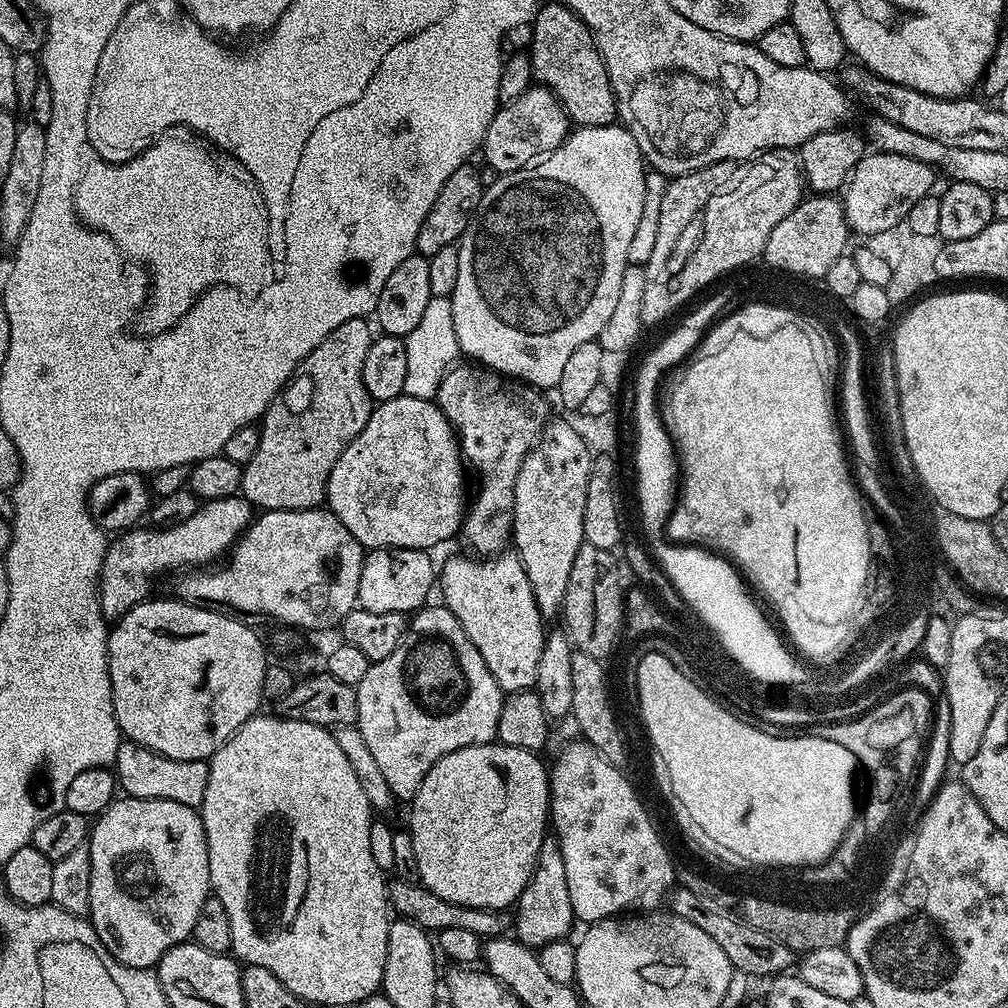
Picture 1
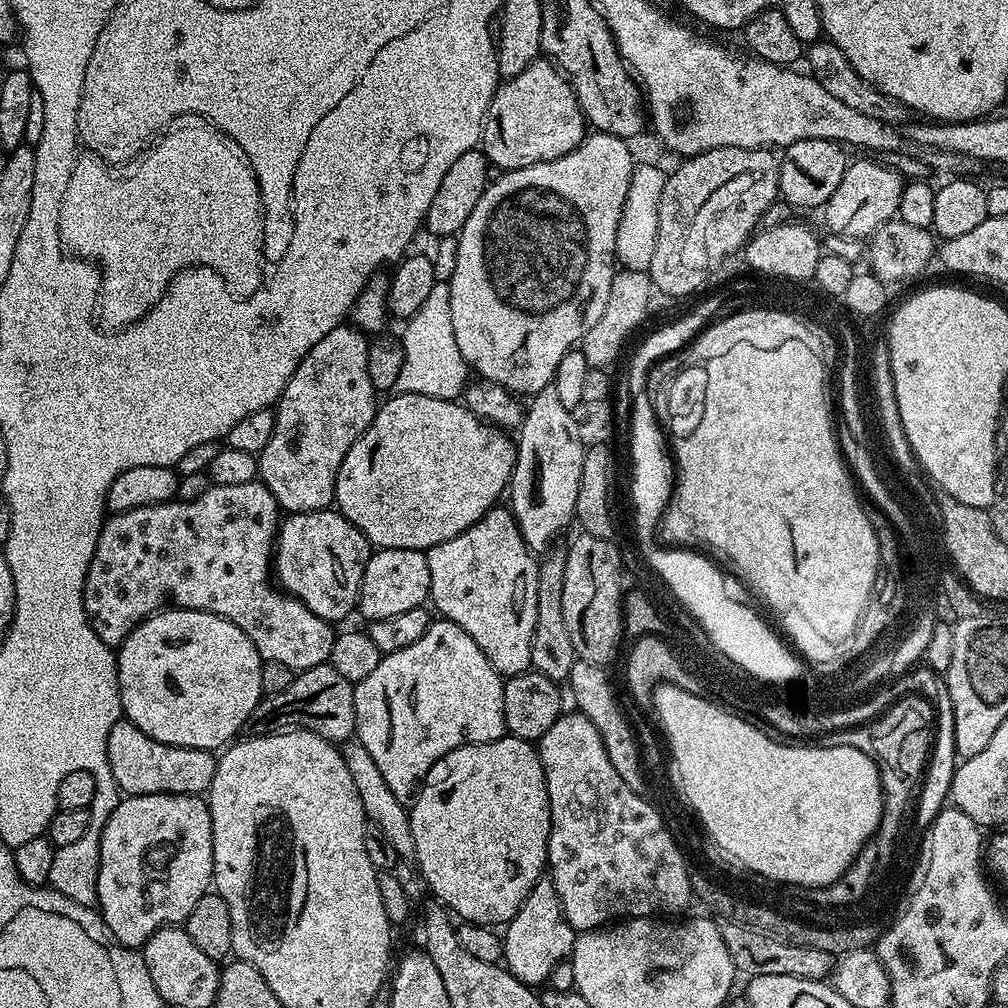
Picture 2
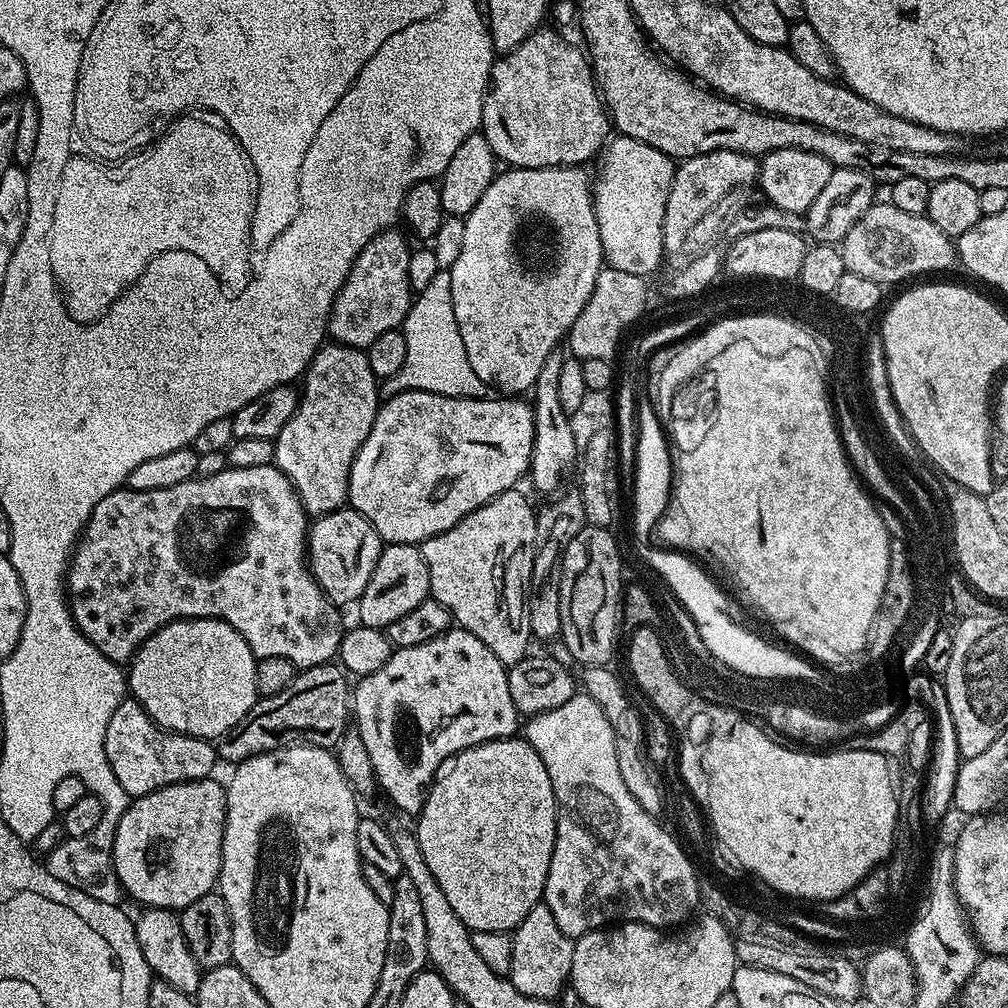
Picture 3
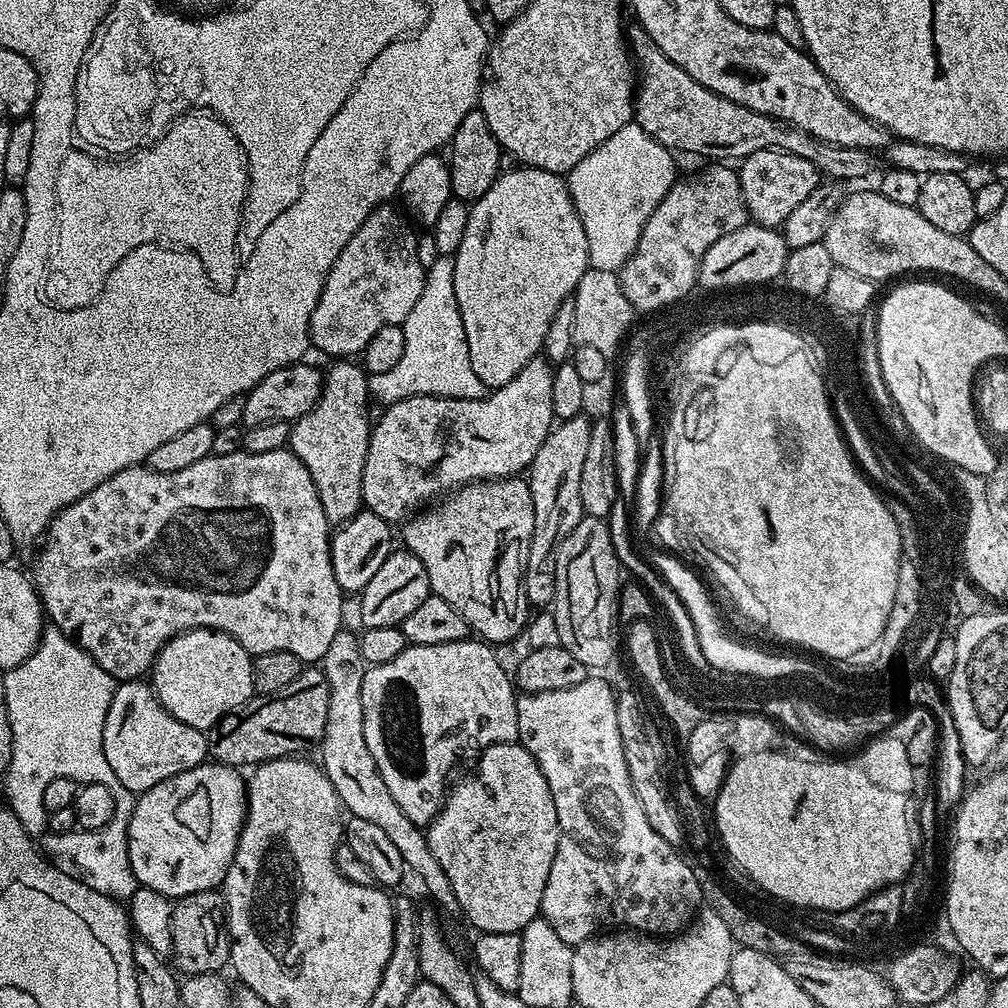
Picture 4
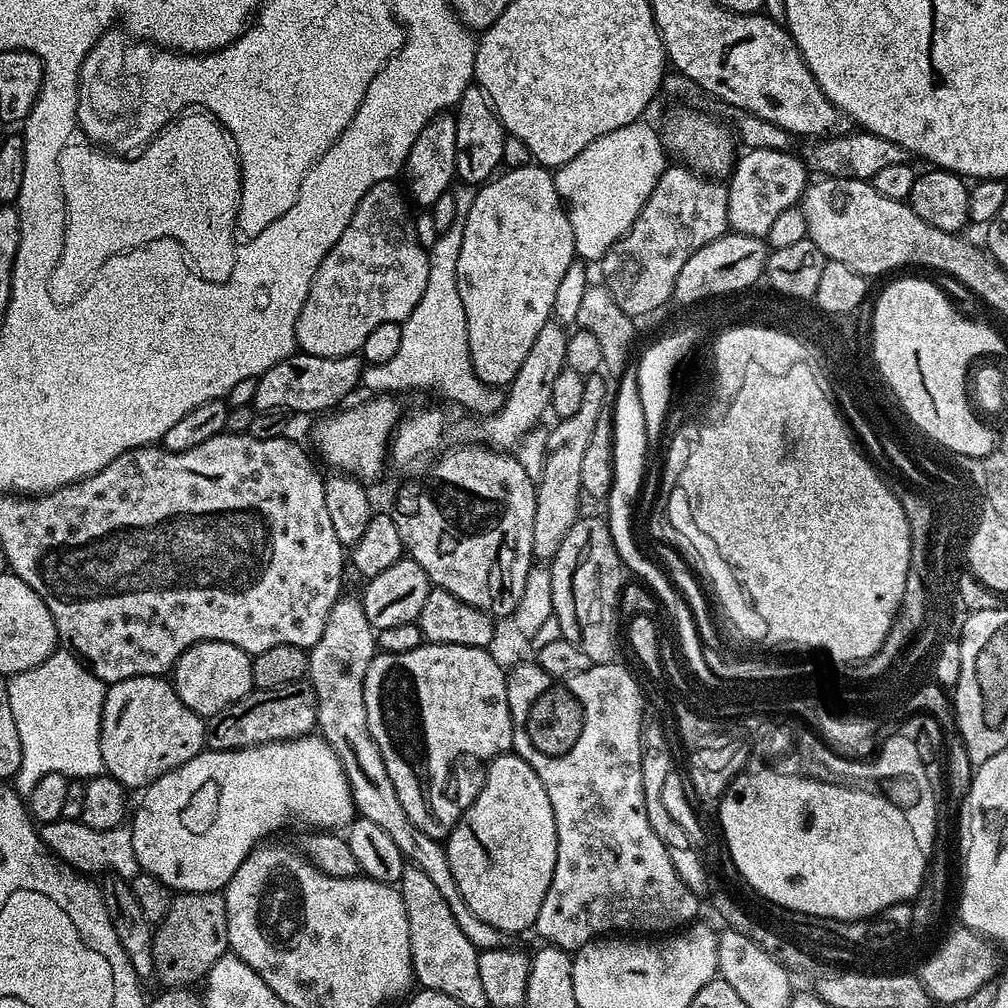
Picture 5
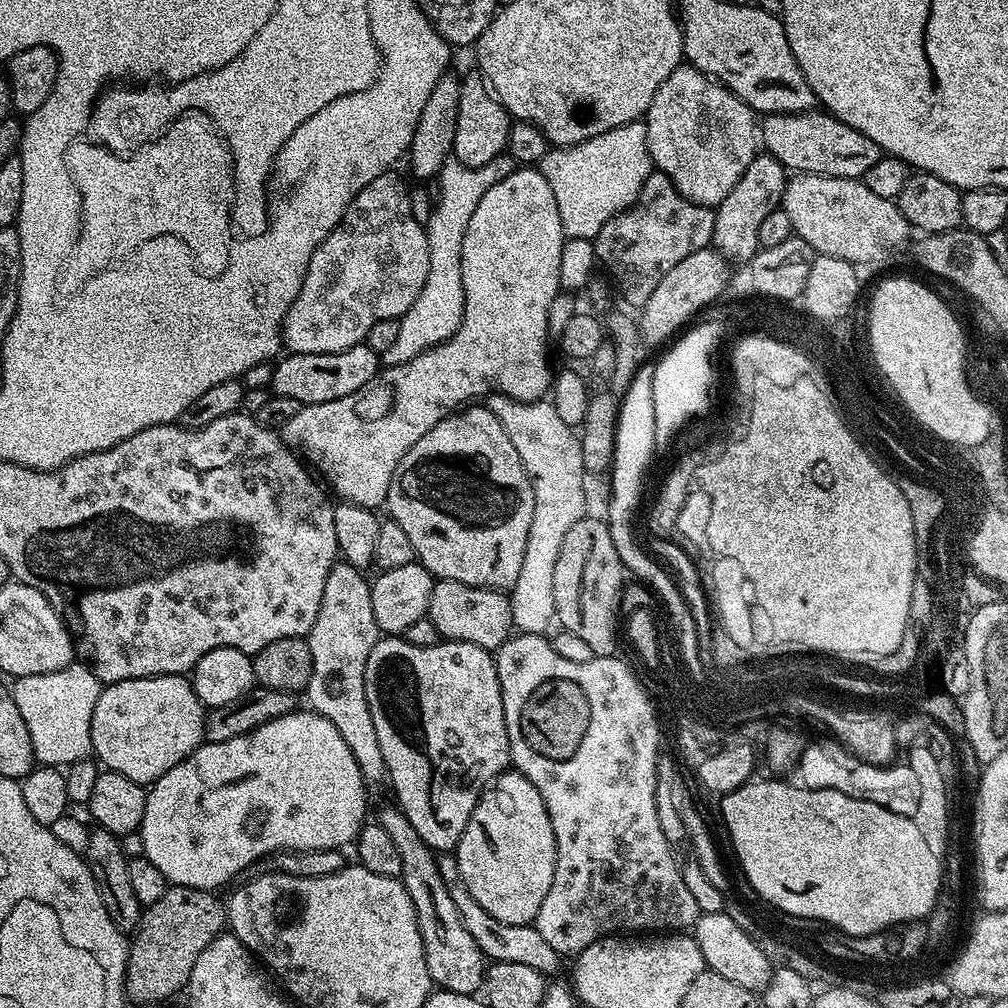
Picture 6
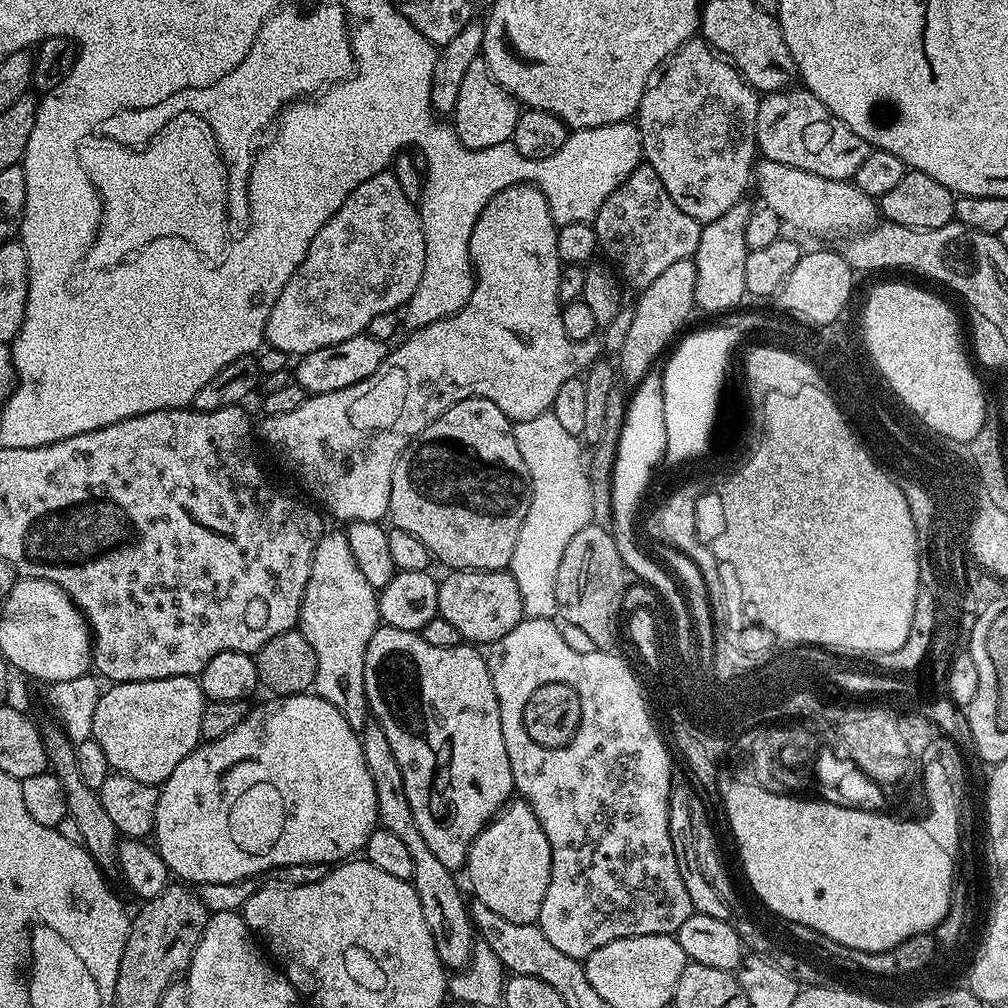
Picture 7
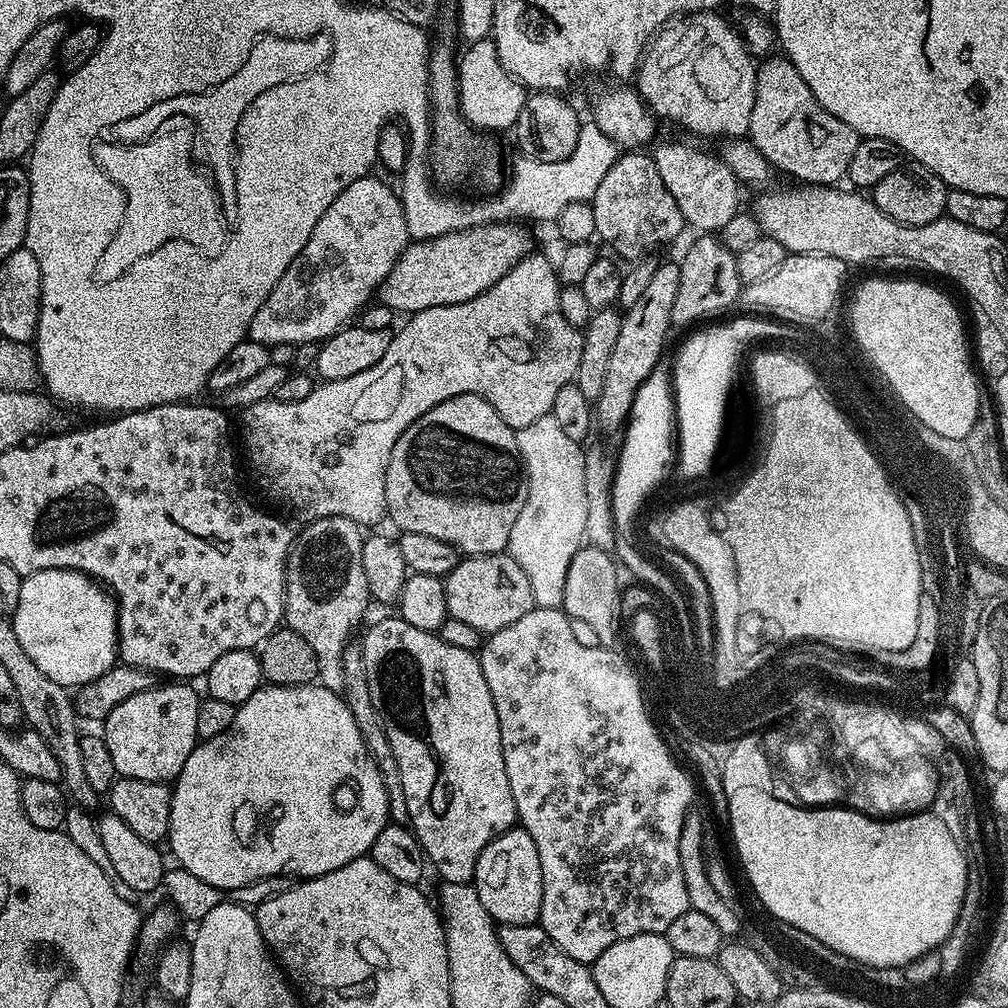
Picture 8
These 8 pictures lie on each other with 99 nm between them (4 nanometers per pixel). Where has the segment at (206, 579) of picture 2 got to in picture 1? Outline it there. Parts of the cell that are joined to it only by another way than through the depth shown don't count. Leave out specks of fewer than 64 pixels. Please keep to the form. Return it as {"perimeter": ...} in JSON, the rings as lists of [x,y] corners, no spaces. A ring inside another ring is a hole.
{"perimeter":[[[237,494],[201,503],[186,522],[169,528],[137,526],[127,529],[108,545],[100,571],[100,609],[105,620],[115,622],[153,595],[152,583],[163,572],[176,574],[189,566],[208,566],[219,561],[254,519],[253,505]]]}

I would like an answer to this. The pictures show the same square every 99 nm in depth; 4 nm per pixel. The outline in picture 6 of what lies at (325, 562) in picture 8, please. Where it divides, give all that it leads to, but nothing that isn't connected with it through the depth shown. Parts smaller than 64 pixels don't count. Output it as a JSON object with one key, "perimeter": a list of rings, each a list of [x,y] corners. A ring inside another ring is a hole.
{"perimeter":[[[337,562],[326,578],[326,586],[322,590],[322,606],[318,606],[318,618],[314,618],[314,626],[306,637],[312,655],[312,673],[306,689],[306,697],[308,696],[307,707],[311,711],[322,714],[322,718],[334,722],[338,734],[342,734],[342,739],[346,741],[346,746],[350,746],[350,754],[354,754],[354,762],[358,762],[358,770],[362,770],[365,785],[372,786],[380,783],[383,785],[386,773],[382,746],[378,746],[374,718],[370,718],[370,710],[366,702],[364,675],[366,658],[370,658],[370,650],[374,650],[376,641],[381,639],[382,633],[374,618],[372,586],[367,579],[364,581],[364,576],[365,573],[352,564]]]}

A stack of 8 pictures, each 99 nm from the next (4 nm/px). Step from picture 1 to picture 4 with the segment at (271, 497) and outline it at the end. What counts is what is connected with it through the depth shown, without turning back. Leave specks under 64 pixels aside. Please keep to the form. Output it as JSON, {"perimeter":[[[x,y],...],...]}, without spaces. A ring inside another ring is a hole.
{"perimeter":[[[344,358],[332,369],[327,369],[324,378],[324,388],[320,392],[318,403],[295,421],[290,428],[290,451],[298,457],[310,470],[310,478],[314,478],[314,486],[318,490],[318,498],[322,502],[322,510],[326,510],[329,525],[339,526],[350,522],[354,514],[364,508],[364,495],[362,494],[362,470],[366,466],[368,453],[368,438],[370,435],[370,419],[368,420],[368,376],[359,363]]]}

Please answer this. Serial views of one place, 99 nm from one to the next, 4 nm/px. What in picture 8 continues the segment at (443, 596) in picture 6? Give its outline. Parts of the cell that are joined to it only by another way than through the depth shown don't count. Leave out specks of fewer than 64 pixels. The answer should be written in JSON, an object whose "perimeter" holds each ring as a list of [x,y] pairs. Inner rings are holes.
{"perimeter":[[[504,552],[461,559],[454,570],[443,577],[443,582],[448,615],[474,626],[474,630],[482,634],[491,634],[511,626],[534,607],[530,578],[526,578],[522,566],[518,566],[518,562]]]}

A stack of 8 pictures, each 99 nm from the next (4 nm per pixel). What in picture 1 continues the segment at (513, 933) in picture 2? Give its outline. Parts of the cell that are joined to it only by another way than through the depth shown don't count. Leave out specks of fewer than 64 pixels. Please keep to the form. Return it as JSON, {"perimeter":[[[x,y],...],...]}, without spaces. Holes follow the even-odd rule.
{"perimeter":[[[548,834],[542,842],[542,850],[538,850],[530,882],[526,882],[526,890],[522,890],[514,905],[514,936],[527,948],[539,950],[544,944],[565,939],[575,920],[576,915],[570,906],[570,885],[566,883],[566,865],[562,862],[562,850],[555,835]]]}

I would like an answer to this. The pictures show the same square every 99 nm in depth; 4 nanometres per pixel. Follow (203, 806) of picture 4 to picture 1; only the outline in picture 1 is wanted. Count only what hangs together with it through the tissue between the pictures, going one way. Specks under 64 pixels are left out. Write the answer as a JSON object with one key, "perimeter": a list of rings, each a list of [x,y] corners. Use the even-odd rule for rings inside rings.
{"perimeter":[[[124,796],[95,817],[86,847],[90,854],[87,919],[102,946],[126,966],[155,969],[166,950],[191,937],[202,902],[212,892],[203,816],[182,802]]]}

